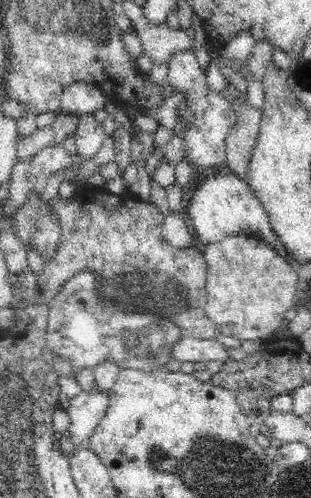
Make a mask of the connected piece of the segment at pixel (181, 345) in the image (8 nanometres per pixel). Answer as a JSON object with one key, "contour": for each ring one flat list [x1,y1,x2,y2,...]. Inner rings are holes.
{"contour":[[182,335,178,341,173,343,169,357,183,363,202,361,205,364,210,363,210,361,222,361,224,363,231,359,226,352,226,347,216,338,200,340,188,335]]}

